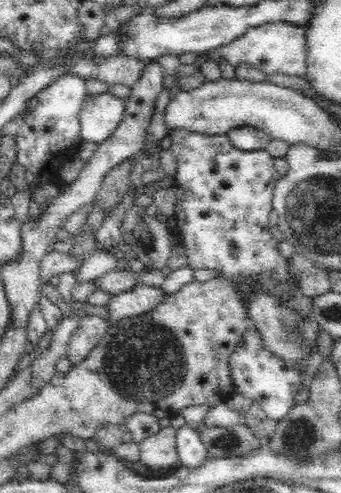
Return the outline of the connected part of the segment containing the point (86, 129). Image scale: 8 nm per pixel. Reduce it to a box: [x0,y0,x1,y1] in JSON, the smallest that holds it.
[78,91,124,144]

